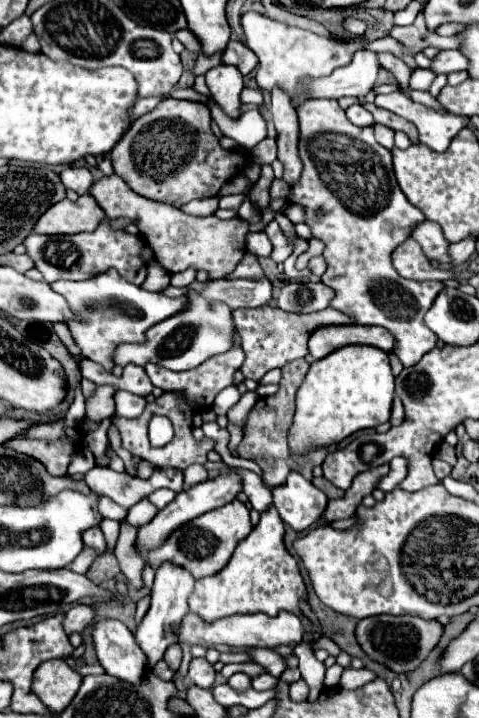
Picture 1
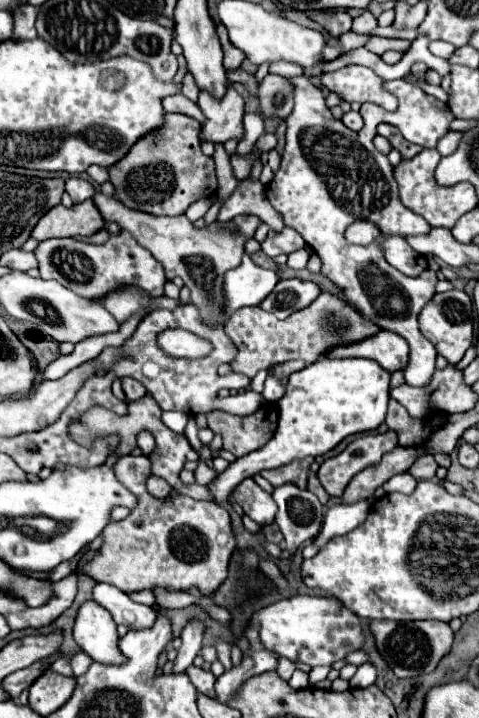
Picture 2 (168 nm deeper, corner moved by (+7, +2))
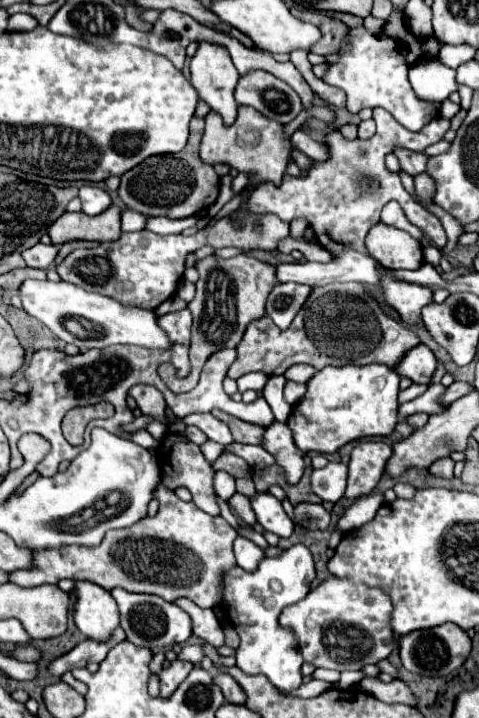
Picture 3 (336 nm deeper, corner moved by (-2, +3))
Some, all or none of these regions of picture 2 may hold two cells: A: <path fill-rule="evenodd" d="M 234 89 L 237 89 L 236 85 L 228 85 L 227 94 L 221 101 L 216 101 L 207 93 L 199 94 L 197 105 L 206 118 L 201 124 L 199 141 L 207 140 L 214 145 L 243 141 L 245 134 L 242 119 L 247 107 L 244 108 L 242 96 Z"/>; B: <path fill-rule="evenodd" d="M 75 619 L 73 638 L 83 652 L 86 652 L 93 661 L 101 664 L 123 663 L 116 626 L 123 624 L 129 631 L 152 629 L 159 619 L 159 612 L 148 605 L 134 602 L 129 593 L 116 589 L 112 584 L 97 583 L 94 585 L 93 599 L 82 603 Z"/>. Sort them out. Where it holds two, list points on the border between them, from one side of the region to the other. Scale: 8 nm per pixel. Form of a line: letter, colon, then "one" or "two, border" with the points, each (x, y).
A: one
B: two, border (92, 599), (97, 601), (107, 611), (116, 625)

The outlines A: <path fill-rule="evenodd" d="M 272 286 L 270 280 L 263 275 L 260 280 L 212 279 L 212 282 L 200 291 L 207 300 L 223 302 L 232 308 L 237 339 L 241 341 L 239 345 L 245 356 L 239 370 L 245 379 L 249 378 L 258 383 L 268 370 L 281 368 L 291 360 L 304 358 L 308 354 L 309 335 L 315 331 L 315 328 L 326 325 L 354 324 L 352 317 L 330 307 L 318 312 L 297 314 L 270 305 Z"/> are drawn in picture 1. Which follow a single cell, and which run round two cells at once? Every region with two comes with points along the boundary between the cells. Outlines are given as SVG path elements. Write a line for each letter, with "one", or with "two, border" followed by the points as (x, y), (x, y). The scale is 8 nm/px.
A: two, border (268, 304), (257, 307), (238, 307), (233, 311)

